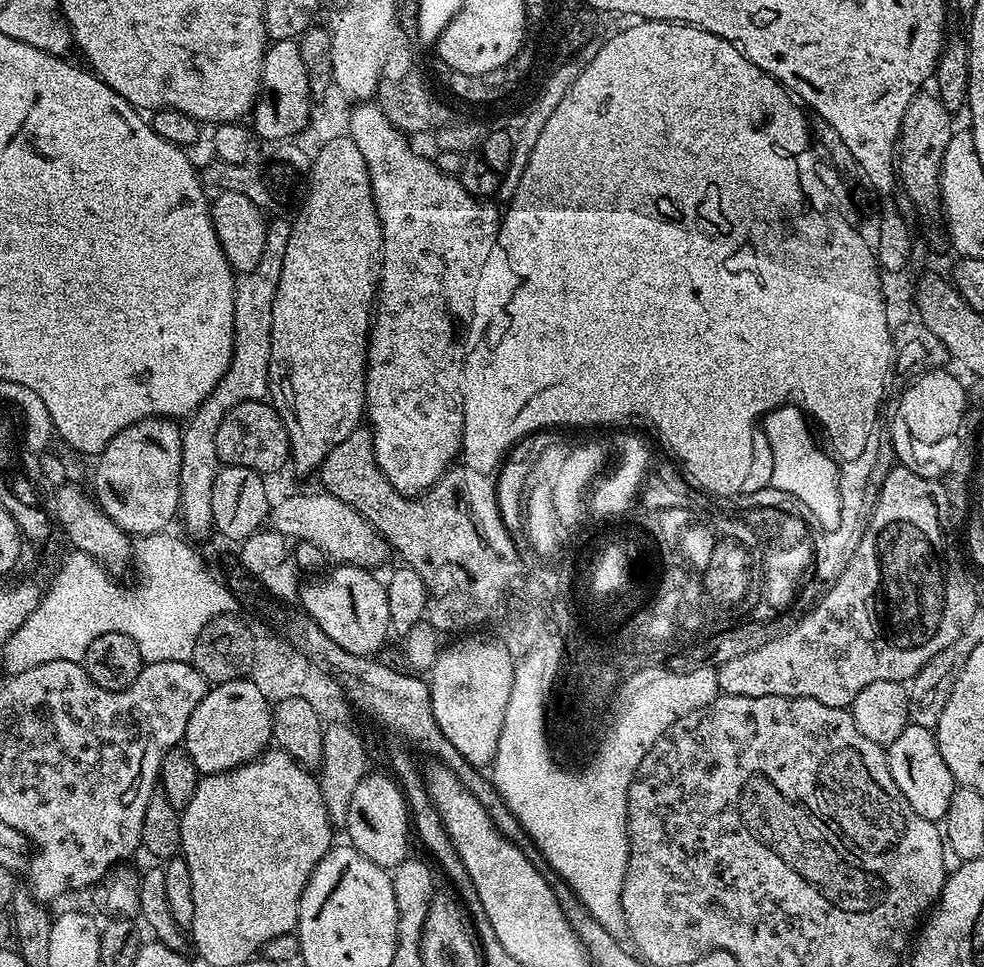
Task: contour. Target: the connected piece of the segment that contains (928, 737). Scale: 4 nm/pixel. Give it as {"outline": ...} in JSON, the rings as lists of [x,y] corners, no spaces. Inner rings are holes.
{"outline":[[[910,722],[902,730],[902,734],[898,734],[898,738],[894,738],[894,742],[887,745],[886,751],[890,774],[898,790],[902,790],[906,802],[910,802],[914,814],[922,814],[922,818],[933,822],[943,821],[950,806],[952,792],[958,785],[946,762],[942,762],[935,731]]]}

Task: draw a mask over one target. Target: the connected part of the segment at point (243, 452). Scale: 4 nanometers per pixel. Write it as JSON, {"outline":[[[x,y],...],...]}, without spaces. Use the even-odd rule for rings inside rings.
{"outline":[[[264,400],[242,402],[222,418],[216,435],[218,458],[224,466],[242,466],[261,474],[276,472],[290,460],[286,426],[271,403]]]}

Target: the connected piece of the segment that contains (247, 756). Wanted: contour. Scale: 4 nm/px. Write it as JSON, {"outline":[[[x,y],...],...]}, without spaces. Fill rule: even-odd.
{"outline":[[[247,678],[209,687],[202,702],[194,706],[194,714],[190,714],[182,747],[205,776],[249,764],[269,747],[272,740],[272,709],[273,705]]]}

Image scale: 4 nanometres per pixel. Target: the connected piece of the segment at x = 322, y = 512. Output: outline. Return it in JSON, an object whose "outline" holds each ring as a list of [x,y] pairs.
{"outline":[[[323,490],[288,496],[277,504],[275,501],[270,508],[270,527],[296,542],[313,540],[332,562],[376,570],[379,564],[387,562],[390,555],[388,543],[365,516]]]}

